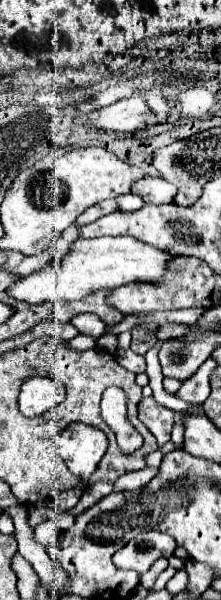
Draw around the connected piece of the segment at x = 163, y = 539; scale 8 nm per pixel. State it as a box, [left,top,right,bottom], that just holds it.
[113,531,177,575]

